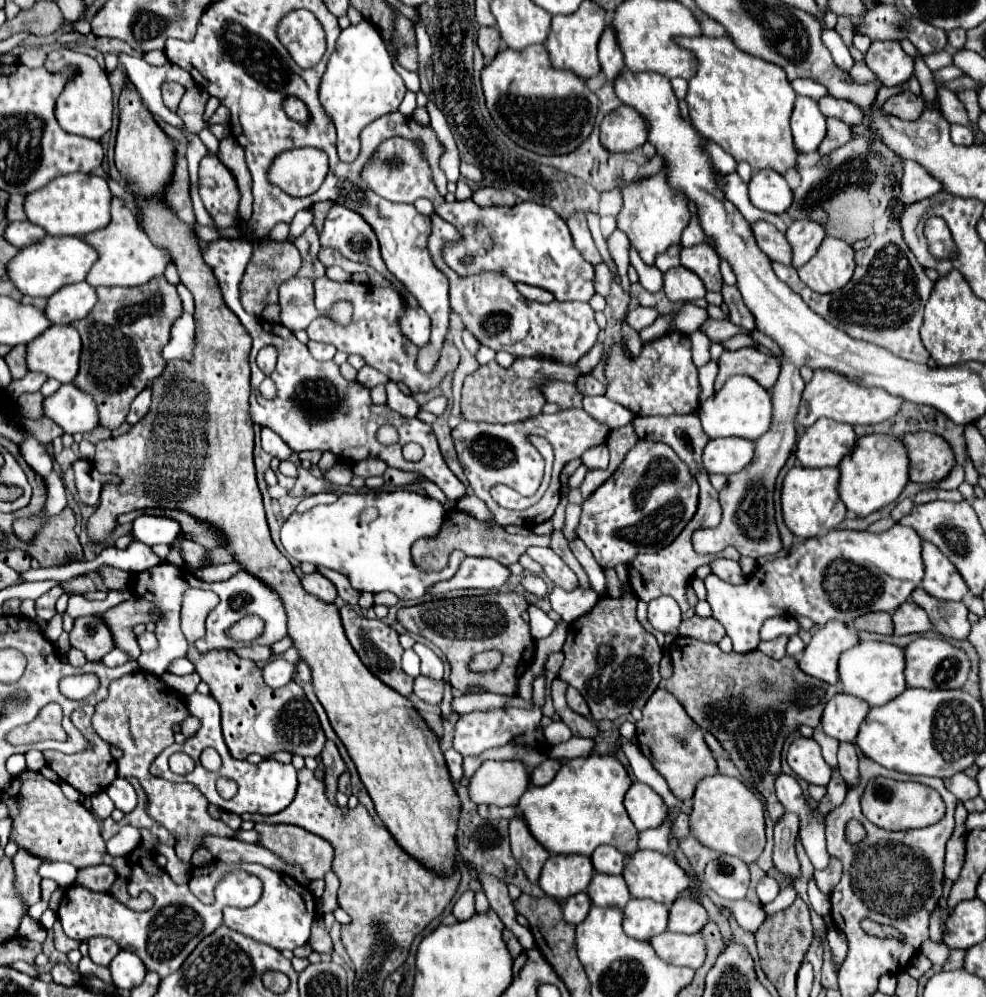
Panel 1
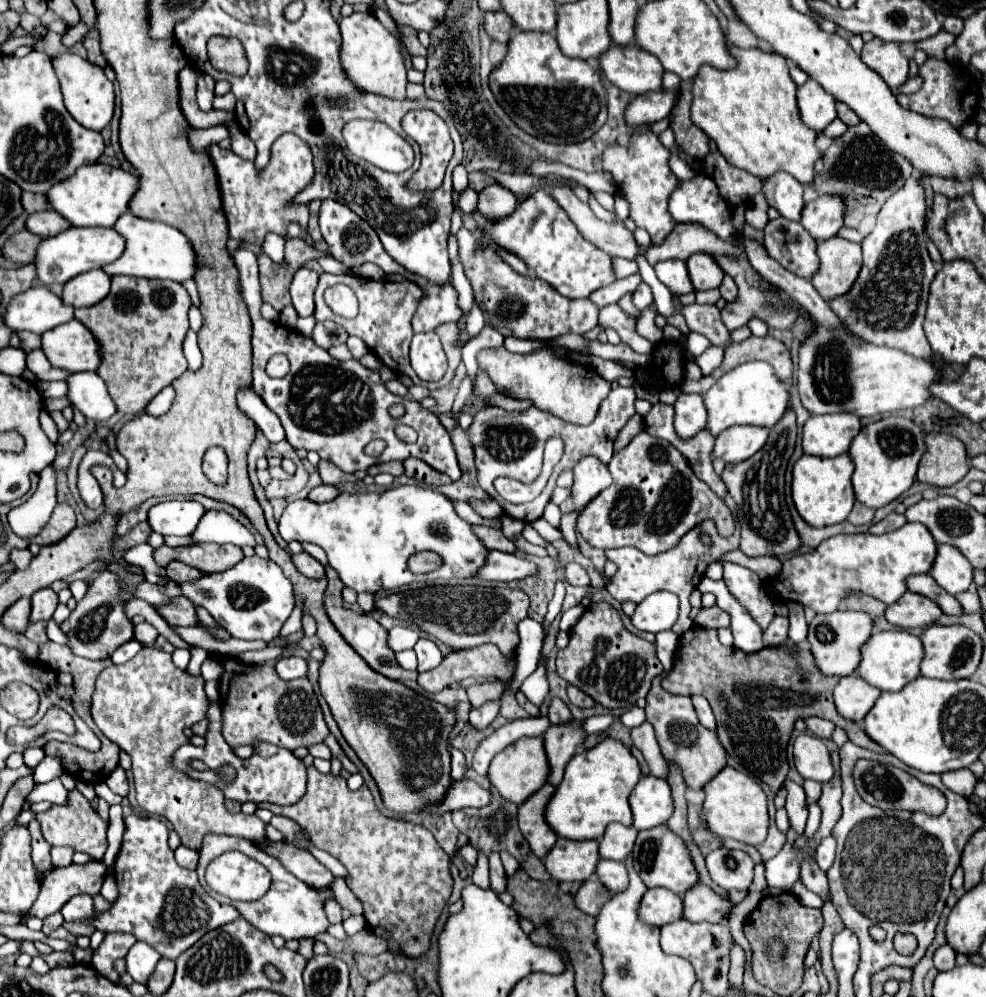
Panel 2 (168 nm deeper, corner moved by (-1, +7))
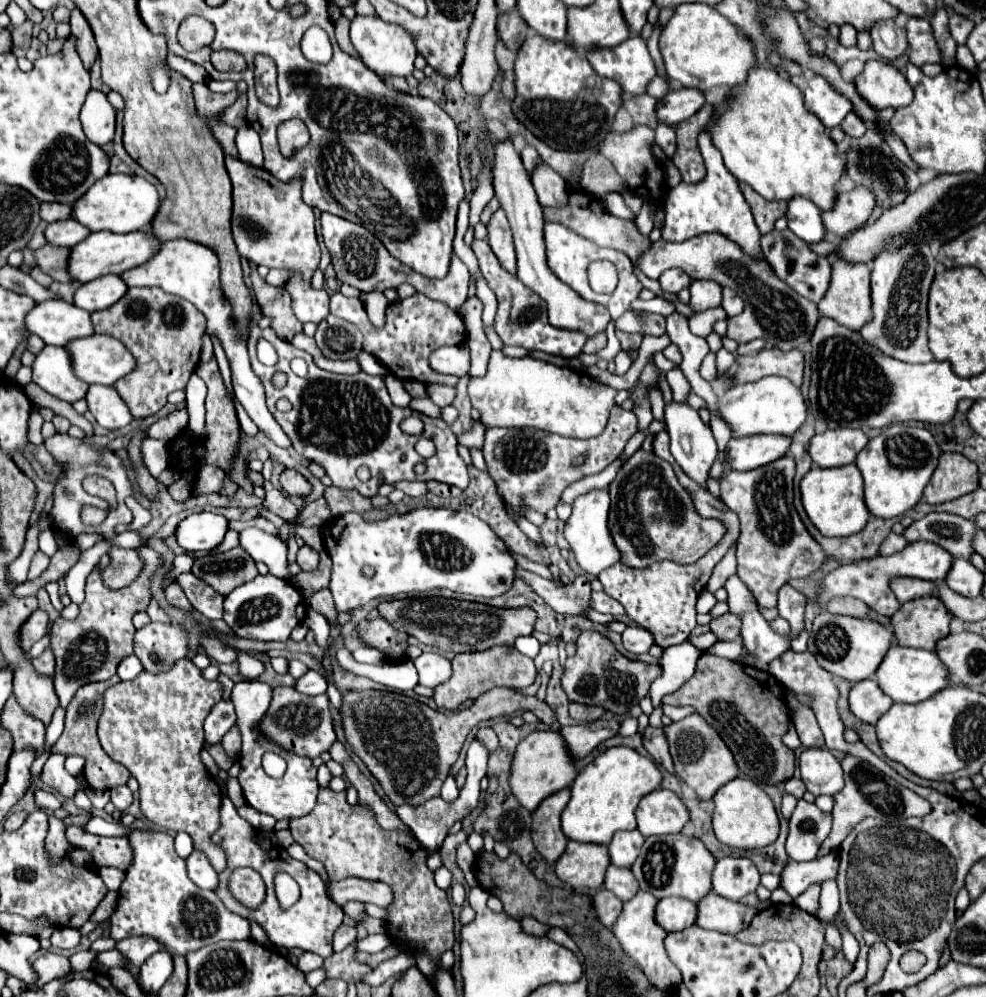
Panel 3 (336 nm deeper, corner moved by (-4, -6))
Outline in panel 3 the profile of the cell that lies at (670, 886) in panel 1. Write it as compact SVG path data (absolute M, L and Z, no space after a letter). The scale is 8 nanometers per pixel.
M676 833L676 835L648 837L646 843L642 845L638 859L630 867L630 871L634 873L636 881L640 883L640 889L646 893L652 893L656 899L680 897L680 899L690 899L698 903L704 895L708 895L712 887L710 875L712 875L714 863L716 861L712 853L708 853L702 841Z

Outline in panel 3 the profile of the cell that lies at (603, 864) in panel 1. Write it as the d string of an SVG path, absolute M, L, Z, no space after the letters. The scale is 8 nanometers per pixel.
M634 829L634 831L620 831L614 835L612 843L608 845L610 861L616 867L630 867L636 857L640 855L640 847L644 845L644 837Z

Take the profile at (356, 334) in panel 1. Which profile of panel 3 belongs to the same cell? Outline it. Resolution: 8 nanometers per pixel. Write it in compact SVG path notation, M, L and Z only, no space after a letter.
M336 291L330 295L330 313L356 325L364 337L362 349L366 353L374 355L380 363L384 363L388 373L392 373L394 377L414 379L414 381L420 381L422 385L450 385L450 387L454 387L458 383L458 377L434 371L428 361L428 357L438 347L460 345L466 339L466 333L464 333L466 329L464 329L462 317L458 313L454 313L452 309L448 309L446 305L416 293L408 299L398 301L398 303L390 303L386 309L386 323L382 327L374 327L368 319L368 313L366 313L360 299L356 299L356 297L350 299L350 297L344 297L340 291Z

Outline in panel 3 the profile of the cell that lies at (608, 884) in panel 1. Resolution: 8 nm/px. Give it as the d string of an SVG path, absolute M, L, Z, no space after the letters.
M610 865L606 871L604 889L612 891L622 901L628 901L638 893L638 881L632 877L630 869L620 869L620 867Z

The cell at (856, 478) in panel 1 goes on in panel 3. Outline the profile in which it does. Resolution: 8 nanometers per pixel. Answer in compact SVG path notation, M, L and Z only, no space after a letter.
M890 425L858 453L856 465L864 477L864 501L868 511L880 519L892 519L910 511L928 485L940 457L932 433L912 425Z

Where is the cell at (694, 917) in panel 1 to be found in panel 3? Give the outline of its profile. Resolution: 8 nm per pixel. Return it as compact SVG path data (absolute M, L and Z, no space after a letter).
M708 893L698 903L698 919L696 925L702 929L714 929L720 933L736 935L740 929L746 929L756 915L754 907L746 907L742 903L732 903L716 893Z

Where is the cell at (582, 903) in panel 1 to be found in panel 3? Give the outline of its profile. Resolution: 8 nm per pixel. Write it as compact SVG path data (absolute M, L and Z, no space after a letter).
M600 889L600 891L592 897L592 909L594 909L598 921L600 921L602 925L610 927L610 925L618 919L618 915L620 915L622 901L620 901L614 893L610 893L610 891L606 891L606 889Z

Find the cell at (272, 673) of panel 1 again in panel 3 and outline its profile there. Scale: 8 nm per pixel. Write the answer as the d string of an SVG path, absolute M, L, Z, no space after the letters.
M308 669L306 675L302 675L296 681L294 689L304 693L304 695L320 695L320 693L326 693L326 679L324 679L322 673L318 673L314 669Z

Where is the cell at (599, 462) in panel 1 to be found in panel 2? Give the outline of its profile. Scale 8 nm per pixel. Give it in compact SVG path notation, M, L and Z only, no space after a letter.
M585 456L573 470L575 482L571 488L573 510L579 514L601 490L611 484L611 474L605 464L601 464L595 456Z

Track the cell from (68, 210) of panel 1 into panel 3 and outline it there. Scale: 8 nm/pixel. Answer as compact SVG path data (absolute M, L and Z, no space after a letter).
M104 175L98 179L74 205L72 219L88 227L90 231L112 231L112 233L130 233L148 229L152 217L156 215L160 197L156 187L136 175Z

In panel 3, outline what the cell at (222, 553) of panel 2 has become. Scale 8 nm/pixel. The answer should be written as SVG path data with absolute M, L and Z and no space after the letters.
M230 549L220 555L200 557L192 565L192 573L214 587L220 595L228 595L236 585L258 575L254 561L240 549Z

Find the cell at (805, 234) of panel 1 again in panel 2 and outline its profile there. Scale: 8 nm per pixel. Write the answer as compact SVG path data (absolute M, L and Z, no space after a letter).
M819 196L803 210L801 224L815 240L833 238L843 226L845 200L839 196Z

